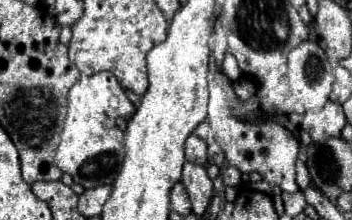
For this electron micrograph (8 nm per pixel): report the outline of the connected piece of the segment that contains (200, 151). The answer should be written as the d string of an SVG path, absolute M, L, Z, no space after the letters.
M194 133L186 139L186 159L198 165L206 163L206 143Z

